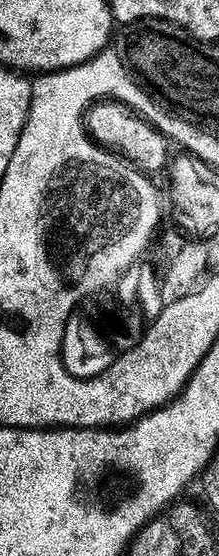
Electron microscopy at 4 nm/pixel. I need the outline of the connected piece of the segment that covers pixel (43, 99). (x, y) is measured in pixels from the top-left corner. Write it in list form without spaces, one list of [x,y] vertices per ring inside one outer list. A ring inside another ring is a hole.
[[[106,50],[99,58],[92,59],[91,62],[84,63],[81,67],[41,74],[37,78],[40,80],[35,80],[32,89],[32,104],[28,119],[82,119],[82,112],[89,94],[97,91],[110,91],[115,103],[126,105],[128,110],[136,114],[139,119],[146,121],[146,125],[150,125],[150,130],[156,131],[164,138],[168,148],[176,150],[177,147],[177,152],[180,153],[199,152],[200,142],[202,142],[200,131],[190,129],[190,125],[162,113],[162,109],[145,93],[143,87],[132,76],[127,62],[121,56],[119,59],[114,51]]]

